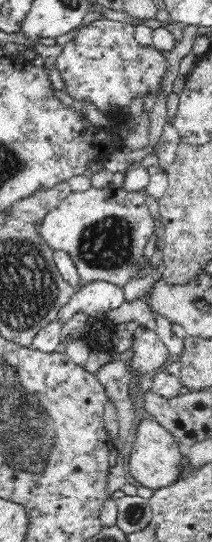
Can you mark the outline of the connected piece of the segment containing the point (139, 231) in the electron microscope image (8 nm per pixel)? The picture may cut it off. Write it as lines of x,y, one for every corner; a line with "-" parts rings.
91,187
90,189
86,189
86,191
82,193
73,192
71,195
68,195
66,199
64,199
58,206
54,209
51,209
46,213
37,229
37,233
40,234
40,237
47,243
47,246
50,249
54,249
55,251
65,251
74,262
76,266
77,272
79,273
79,282
80,285
78,287
74,287
74,291
78,291
78,288
84,283
90,283
90,281
107,281
108,283
113,283
118,287
123,287
123,285
130,281
131,277
135,276
140,270
138,270
138,263
143,263
145,266
148,266
148,262
144,261
142,258
142,252
144,251
144,247
152,232
154,231
154,218
150,216
150,209
148,205
146,205
147,191
138,191
138,192
128,192
123,188
120,189
112,189
111,187
106,187
103,189
98,189

